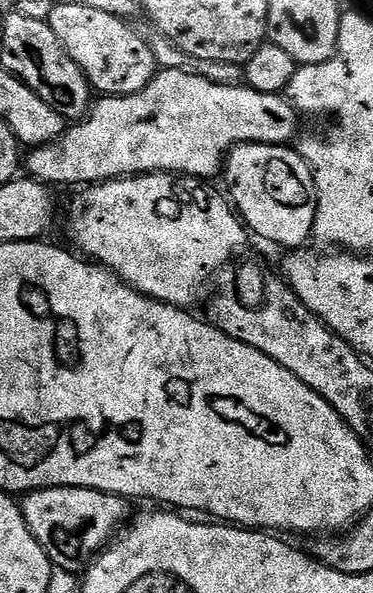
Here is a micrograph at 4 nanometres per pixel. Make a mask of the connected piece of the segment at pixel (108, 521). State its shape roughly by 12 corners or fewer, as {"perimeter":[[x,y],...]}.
{"perimeter":[[44,488],[21,513],[54,569],[84,573],[130,523],[130,501]]}

